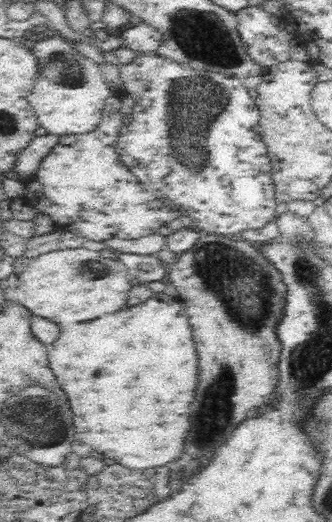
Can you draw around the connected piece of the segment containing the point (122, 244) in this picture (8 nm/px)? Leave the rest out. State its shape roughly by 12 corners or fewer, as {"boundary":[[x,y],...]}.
{"boundary":[[165,231],[136,239],[110,238],[110,253],[152,256],[165,249]]}

